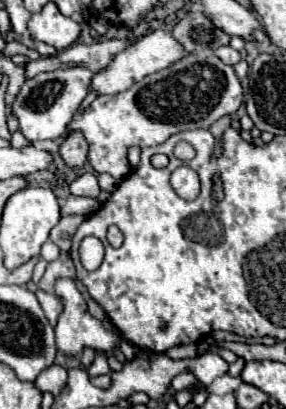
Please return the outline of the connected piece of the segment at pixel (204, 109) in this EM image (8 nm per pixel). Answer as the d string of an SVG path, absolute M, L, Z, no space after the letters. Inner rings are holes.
M186 54L166 70L150 74L126 92L98 96L82 116L68 124L70 130L82 130L90 146L90 164L96 172L108 172L116 180L130 174L126 150L130 146L156 146L172 134L194 128L208 128L226 114L234 114L242 104L242 86L232 66L214 54Z

